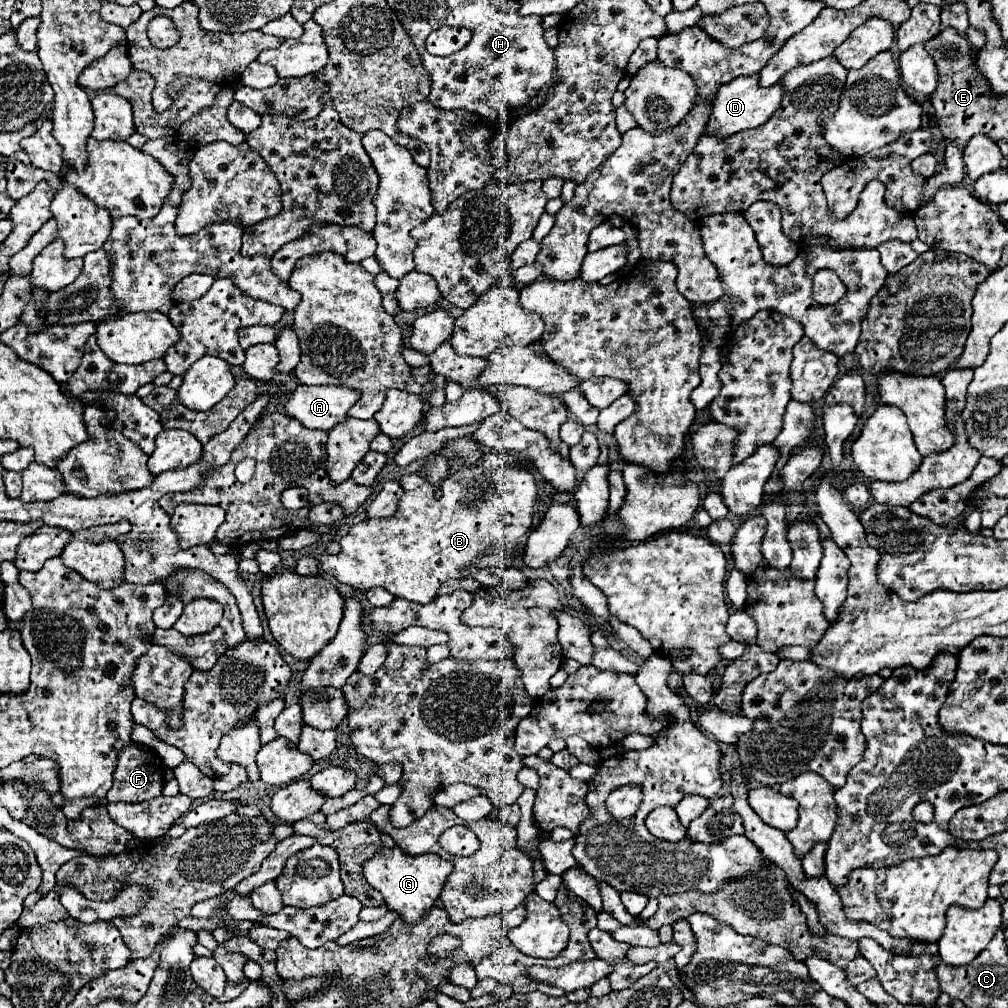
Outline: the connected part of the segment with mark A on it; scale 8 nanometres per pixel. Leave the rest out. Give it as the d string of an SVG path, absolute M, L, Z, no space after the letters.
M300 385L288 393L286 413L298 419L308 429L330 431L334 425L348 417L352 405L360 399L360 391L346 389L344 385L308 387Z

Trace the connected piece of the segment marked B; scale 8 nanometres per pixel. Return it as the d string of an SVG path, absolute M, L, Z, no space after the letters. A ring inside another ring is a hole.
M488 451L484 453L484 461L480 465L472 469L460 469L458 465L452 465L452 469L452 475L446 477L440 487L428 483L424 479L424 473L404 475L400 479L404 495L398 503L396 515L390 519L366 519L360 525L354 525L350 533L340 539L338 555L322 553L322 571L334 575L340 583L350 585L358 591L384 587L394 597L404 597L414 603L428 603L436 597L440 583L448 579L462 579L462 567L494 567L502 565L508 557L518 557L526 543L524 537L528 537L532 527L532 507L538 493L538 487L534 483L534 477L528 473L528 467L522 467L520 461L510 453ZM438 489L442 491L440 499L434 497ZM488 549L492 549L492 553L488 553L488 557L480 557Z

